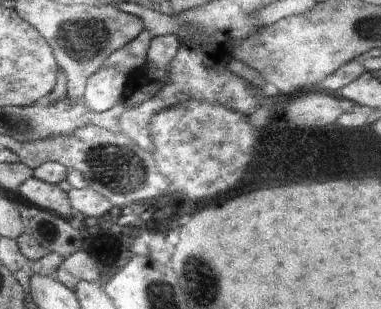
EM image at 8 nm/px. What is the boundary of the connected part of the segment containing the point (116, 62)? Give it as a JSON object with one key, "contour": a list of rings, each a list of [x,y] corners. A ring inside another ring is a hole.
{"contour":[[[143,29],[129,44],[115,51],[107,60],[106,64],[117,67],[119,71],[127,74],[128,78],[146,64],[148,48],[152,40],[147,29]]]}

